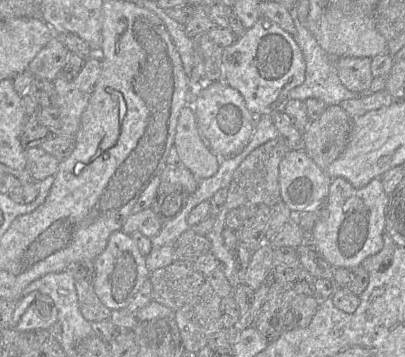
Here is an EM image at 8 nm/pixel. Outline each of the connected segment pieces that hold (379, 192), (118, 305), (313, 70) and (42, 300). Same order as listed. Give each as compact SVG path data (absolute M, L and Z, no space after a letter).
M342 177L331 180L328 196L323 204L322 215L307 235L323 258L335 268L351 268L361 266L364 259L379 252L383 247L387 205L389 196L384 192L379 177L373 178L361 188L353 187Z
M118 230L110 235L105 250L94 260L93 286L103 305L112 311L128 307L143 283L150 278L145 258L129 234Z
M295 17L294 39L300 47L306 64L305 80L289 94L288 99L305 101L317 98L330 105L339 105L346 99L359 97L348 90L338 78L335 62L317 43L312 33Z
M34 291L20 297L10 326L18 331L50 330L57 319L58 311L51 297Z

